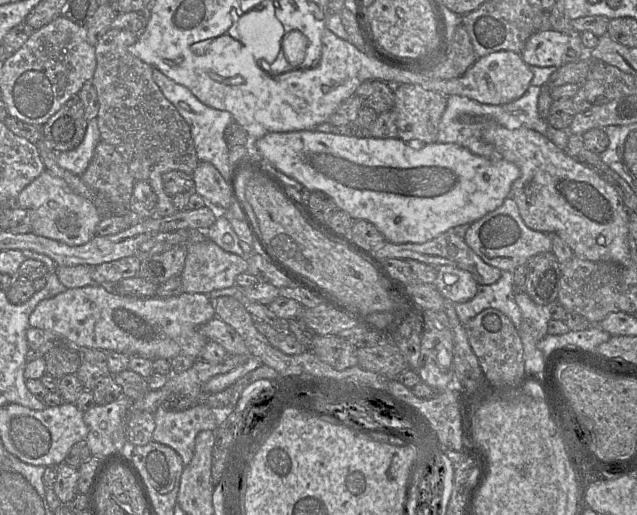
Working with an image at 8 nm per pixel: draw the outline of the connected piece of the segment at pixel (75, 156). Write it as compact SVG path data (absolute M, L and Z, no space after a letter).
M97 118L89 120L81 144L73 150L57 154L58 165L78 176L82 175L90 164L94 150L101 140Z

